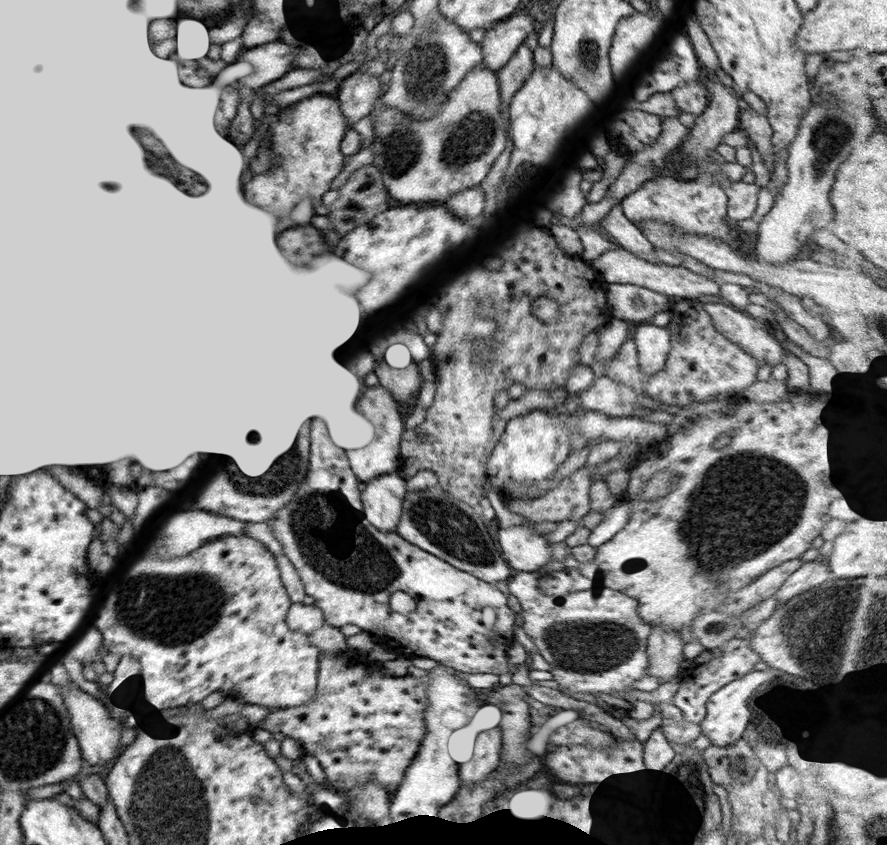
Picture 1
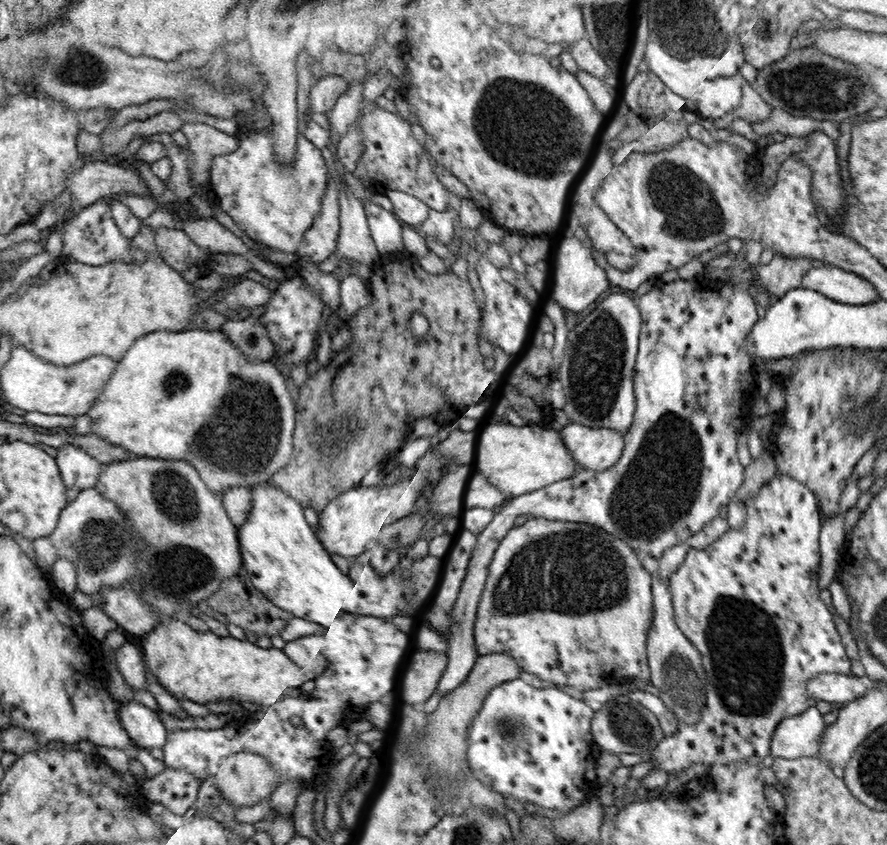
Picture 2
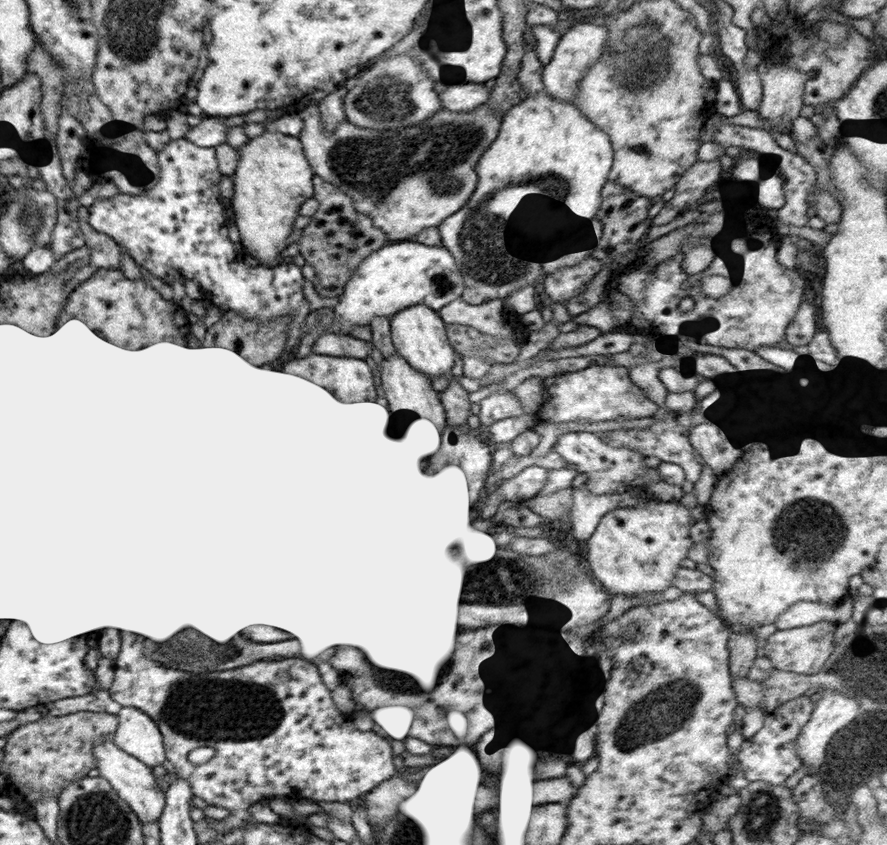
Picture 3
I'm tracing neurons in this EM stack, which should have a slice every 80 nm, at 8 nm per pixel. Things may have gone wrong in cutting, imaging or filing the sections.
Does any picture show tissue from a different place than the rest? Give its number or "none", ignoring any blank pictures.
none

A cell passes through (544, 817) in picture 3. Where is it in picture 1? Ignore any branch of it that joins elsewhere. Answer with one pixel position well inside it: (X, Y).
(481, 760)

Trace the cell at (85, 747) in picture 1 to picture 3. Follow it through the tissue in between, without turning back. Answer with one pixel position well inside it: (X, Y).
(133, 781)

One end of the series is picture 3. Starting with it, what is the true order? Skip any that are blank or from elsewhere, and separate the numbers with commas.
3, 2, 1

